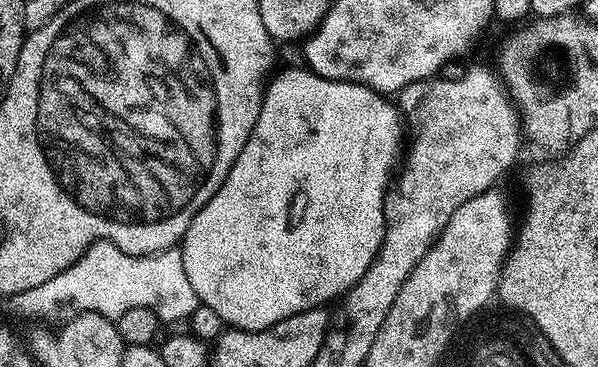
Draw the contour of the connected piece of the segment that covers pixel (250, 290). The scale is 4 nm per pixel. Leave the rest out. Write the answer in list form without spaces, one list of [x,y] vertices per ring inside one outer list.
[[[308,67],[301,68],[285,68],[273,81],[266,83],[263,88],[261,97],[261,109],[259,110],[259,118],[253,123],[251,130],[251,138],[247,138],[247,142],[243,146],[243,150],[239,154],[239,158],[235,158],[235,162],[231,166],[231,170],[227,174],[227,178],[223,182],[223,186],[219,186],[219,190],[215,190],[215,194],[208,200],[199,210],[199,214],[195,214],[195,218],[191,222],[191,226],[185,232],[185,239],[181,241],[179,247],[181,249],[181,257],[183,258],[183,270],[187,270],[187,279],[191,281],[191,286],[195,289],[198,301],[207,306],[211,306],[211,310],[215,310],[215,314],[219,314],[219,318],[225,320],[226,325],[230,329],[240,330],[242,332],[258,332],[259,330],[267,330],[271,326],[275,326],[275,322],[283,322],[283,318],[291,318],[300,312],[306,312],[312,308],[332,305],[332,300],[344,297],[355,286],[355,282],[359,282],[359,278],[363,278],[363,274],[367,274],[367,270],[373,262],[375,262],[385,238],[385,196],[390,191],[391,182],[389,184],[389,175],[393,172],[393,167],[398,167],[399,161],[403,156],[403,146],[401,150],[401,139],[406,139],[407,128],[403,123],[403,113],[396,103],[393,104],[388,95],[368,88],[366,84],[346,84],[344,80],[328,80],[322,76],[316,76],[309,71]]]

